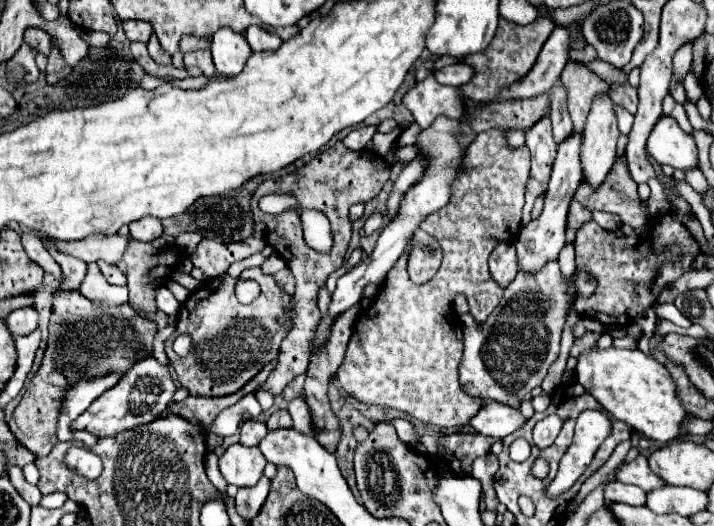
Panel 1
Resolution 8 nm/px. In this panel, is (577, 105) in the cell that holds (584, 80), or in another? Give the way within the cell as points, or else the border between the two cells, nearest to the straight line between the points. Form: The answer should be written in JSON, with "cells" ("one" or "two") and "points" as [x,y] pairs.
{"cells":"one","points":[[583,93]]}

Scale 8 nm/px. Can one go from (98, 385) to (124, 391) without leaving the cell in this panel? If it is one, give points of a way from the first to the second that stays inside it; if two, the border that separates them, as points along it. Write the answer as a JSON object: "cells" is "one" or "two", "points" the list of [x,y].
{"cells":"two","points":[[91,404],[96,399],[99,399],[103,392],[110,391],[112,387],[115,387],[115,384],[118,384],[119,380],[122,379],[122,375]]}

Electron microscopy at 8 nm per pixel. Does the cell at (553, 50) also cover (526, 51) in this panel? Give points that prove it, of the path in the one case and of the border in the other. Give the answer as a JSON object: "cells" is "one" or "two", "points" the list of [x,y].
{"cells":"two","points":[[501,98],[500,93],[504,89],[520,82],[527,76],[529,70],[535,65],[542,47],[551,35],[551,32],[556,28],[556,25]]}

